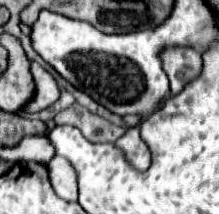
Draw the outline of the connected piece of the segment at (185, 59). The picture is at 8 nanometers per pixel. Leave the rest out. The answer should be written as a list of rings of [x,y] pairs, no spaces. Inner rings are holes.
[[[193,48],[167,50],[167,58],[163,58],[163,68],[171,82],[171,94],[179,94],[183,86],[201,72],[201,54]]]

